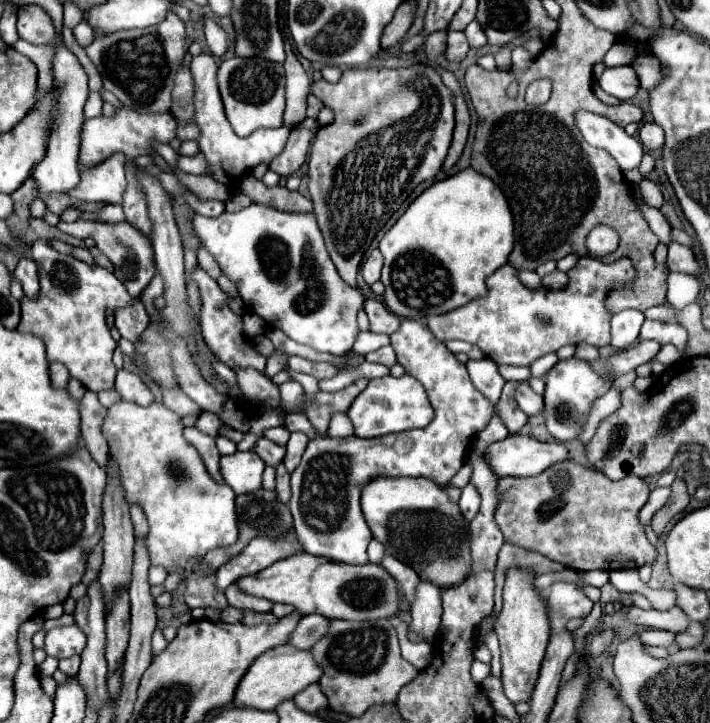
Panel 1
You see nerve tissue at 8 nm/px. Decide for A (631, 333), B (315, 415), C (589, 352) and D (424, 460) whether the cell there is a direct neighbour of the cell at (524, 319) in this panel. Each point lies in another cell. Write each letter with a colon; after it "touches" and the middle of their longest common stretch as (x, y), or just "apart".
A: touches (610, 330)
B: apart
C: touches (589, 344)
D: touches (432, 332)

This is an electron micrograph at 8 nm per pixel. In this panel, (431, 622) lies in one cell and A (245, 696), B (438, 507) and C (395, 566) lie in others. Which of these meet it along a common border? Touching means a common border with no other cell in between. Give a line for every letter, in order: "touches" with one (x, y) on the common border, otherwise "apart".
A: apart
B: touches (431, 582)
C: touches (414, 593)

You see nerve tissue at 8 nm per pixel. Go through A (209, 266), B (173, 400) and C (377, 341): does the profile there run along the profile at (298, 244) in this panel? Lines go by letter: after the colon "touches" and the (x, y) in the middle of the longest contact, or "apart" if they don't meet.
A: touches (212, 257)
B: apart
C: touches (354, 340)

